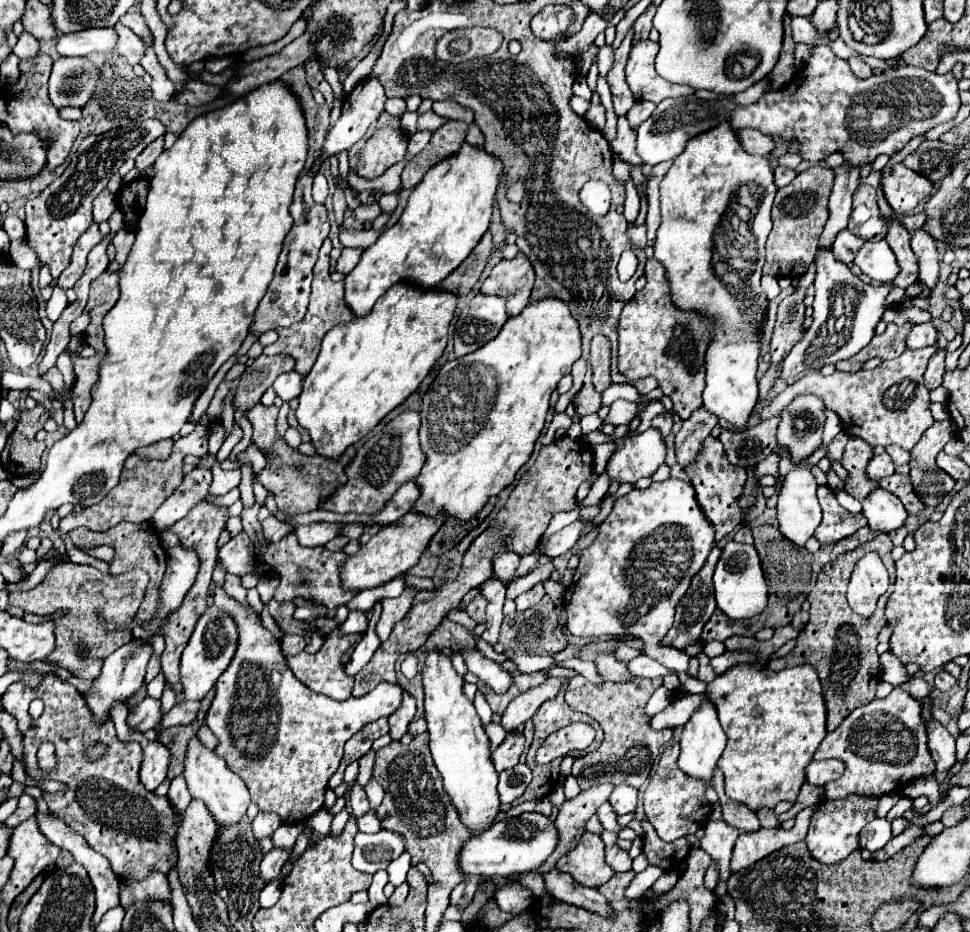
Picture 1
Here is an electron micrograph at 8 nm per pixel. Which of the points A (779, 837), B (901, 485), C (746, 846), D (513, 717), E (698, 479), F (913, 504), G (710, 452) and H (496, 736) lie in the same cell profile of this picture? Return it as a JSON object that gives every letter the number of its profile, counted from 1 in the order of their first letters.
{"A":1,"B":2,"C":1,"D":3,"E":4,"F":2,"G":4,"H":5}

